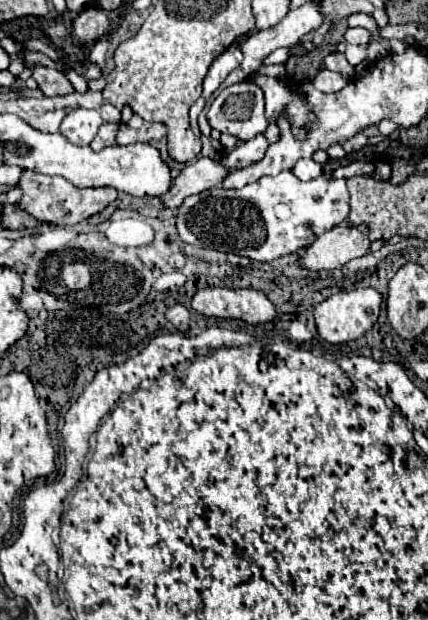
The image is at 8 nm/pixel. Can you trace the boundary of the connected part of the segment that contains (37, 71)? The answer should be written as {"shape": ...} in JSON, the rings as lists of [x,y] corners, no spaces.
{"shape":[[[34,65],[34,67],[30,67],[30,71],[32,71],[32,77],[36,79],[38,87],[42,89],[42,93],[48,95],[48,97],[68,95],[68,93],[74,91],[68,77],[58,69],[44,67],[44,65]]]}

